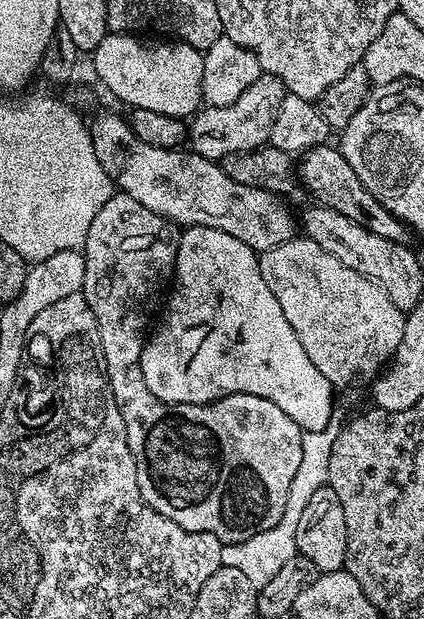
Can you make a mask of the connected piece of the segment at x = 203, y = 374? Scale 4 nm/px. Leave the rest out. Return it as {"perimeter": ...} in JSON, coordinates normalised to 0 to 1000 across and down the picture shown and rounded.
{"perimeter":[[[439,367],[422,375],[415,394],[415,428],[410,433],[410,449],[403,452],[406,472],[396,477],[396,498],[387,502],[387,517],[377,522],[377,530],[368,536],[361,533],[347,543],[330,588],[335,590],[335,609],[344,616],[344,628],[363,635],[387,651],[507,651],[526,638],[597,638],[599,641],[627,641],[627,648],[646,648],[675,674],[684,674],[712,693],[733,691],[752,677],[764,677],[783,664],[783,637],[788,627],[759,603],[722,577],[722,564],[712,564],[712,551],[703,551],[703,538],[684,532],[684,519],[675,519],[675,506],[665,506],[665,493],[656,493],[656,480],[637,473],[637,460],[618,449],[613,433],[613,412],[594,404],[590,396],[561,389],[561,383],[542,383],[524,370],[495,370],[493,367]]]}

